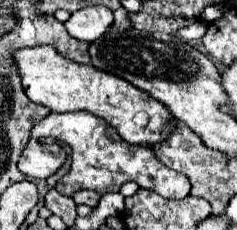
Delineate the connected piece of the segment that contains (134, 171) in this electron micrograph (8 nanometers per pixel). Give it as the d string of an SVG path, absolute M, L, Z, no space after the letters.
M73 111L73 113L49 113L43 121L33 127L33 135L49 135L57 141L69 143L73 149L73 161L69 175L61 177L57 183L57 191L63 195L73 195L81 189L97 191L99 195L109 191L119 191L123 183L135 181L139 187L159 193L165 199L183 199L189 195L189 181L183 173L167 169L153 153L151 147L135 147L119 137L119 133L107 125L103 119L87 113L87 111Z

